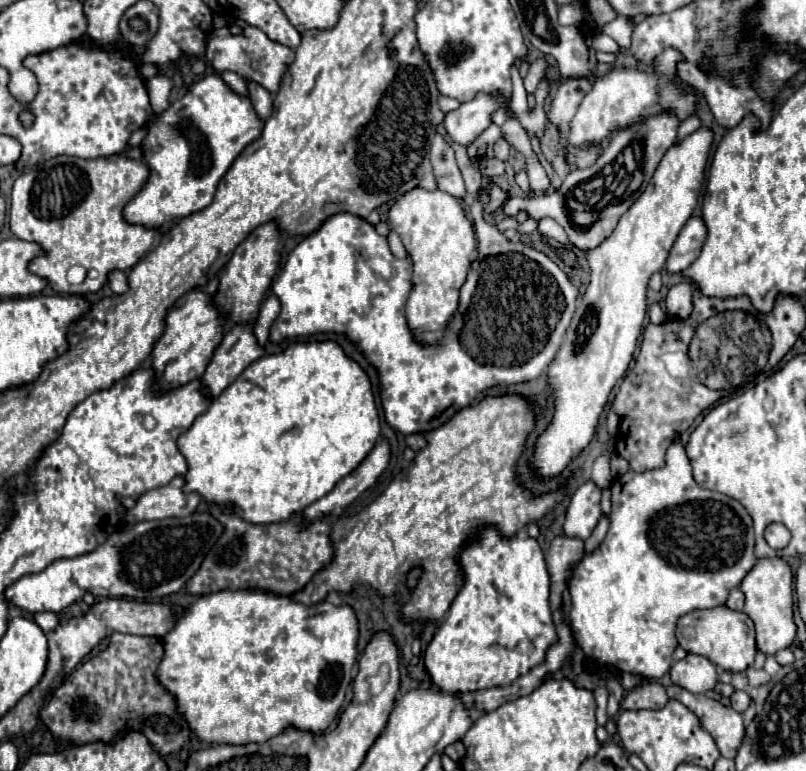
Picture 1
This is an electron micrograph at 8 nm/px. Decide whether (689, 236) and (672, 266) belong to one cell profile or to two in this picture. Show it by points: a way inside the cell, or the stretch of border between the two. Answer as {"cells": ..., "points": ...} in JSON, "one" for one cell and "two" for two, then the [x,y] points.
{"cells":"one","points":[[675,250]]}

